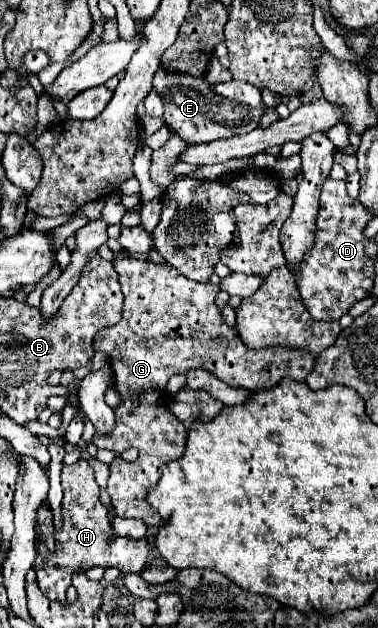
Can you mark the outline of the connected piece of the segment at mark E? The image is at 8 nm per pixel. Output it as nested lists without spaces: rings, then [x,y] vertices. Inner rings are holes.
[[[162,67],[154,75],[154,91],[164,99],[164,121],[166,127],[178,133],[186,143],[210,143],[216,139],[228,139],[234,135],[250,133],[258,127],[262,111],[234,103],[230,99],[220,99],[208,85],[206,79],[192,79],[190,75],[178,75],[164,71]]]

